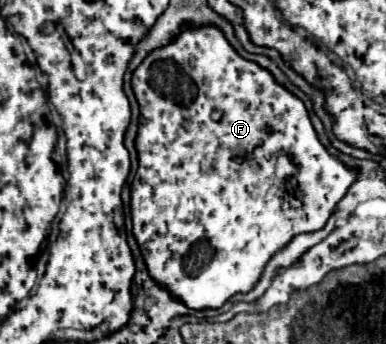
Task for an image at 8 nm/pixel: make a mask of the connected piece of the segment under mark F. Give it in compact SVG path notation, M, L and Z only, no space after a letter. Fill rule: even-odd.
M202 26L200 30L184 28L180 38L176 38L176 42L172 42L172 46L164 46L164 50L154 50L134 70L132 88L136 94L136 100L140 100L140 126L138 126L136 148L138 148L140 158L142 158L138 174L132 182L132 202L130 202L132 224L134 224L132 232L134 232L136 242L142 246L142 256L144 256L146 268L152 274L152 278L156 278L156 282L160 282L162 286L168 286L168 290L172 290L172 294L176 298L180 298L188 308L194 308L194 310L220 308L230 296L252 290L254 284L258 282L266 262L280 248L284 248L292 240L292 236L322 228L326 218L334 210L334 206L344 198L344 194L348 192L348 188L356 180L356 172L348 170L344 164L340 164L322 146L322 142L318 140L318 136L312 128L312 122L310 122L310 116L306 112L304 102L298 100L296 96L292 96L282 86L278 86L268 70L238 56L238 52L228 44L224 34L220 30L216 30L214 26ZM216 110L222 112L220 120L210 118L212 112L216 112ZM262 232L268 232L268 242L262 242ZM252 246L258 246L256 254L254 254Z

